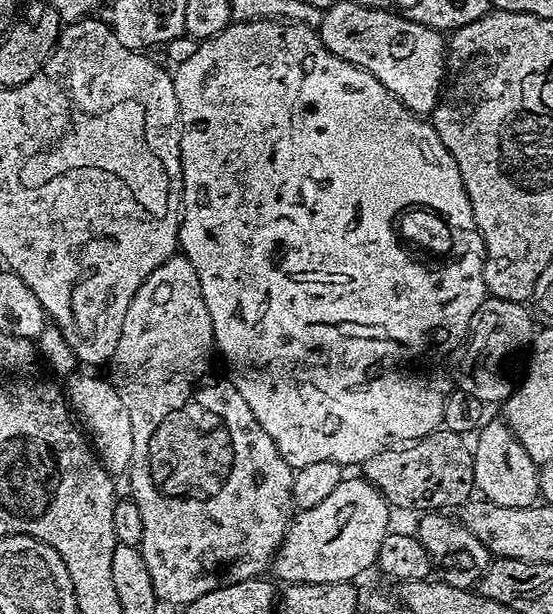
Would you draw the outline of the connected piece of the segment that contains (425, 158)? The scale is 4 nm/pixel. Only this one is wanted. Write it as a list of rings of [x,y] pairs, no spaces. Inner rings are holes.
[[[267,17],[265,19],[231,22],[225,30],[215,34],[211,39],[214,40],[211,43],[204,44],[188,63],[188,70],[194,75],[194,87],[186,87],[186,91],[176,91],[178,110],[183,107],[194,107],[194,111],[186,111],[186,121],[180,125],[180,138],[178,141],[178,150],[182,156],[182,221],[178,229],[178,246],[181,254],[185,255],[188,261],[192,261],[192,269],[196,269],[196,277],[200,281],[200,293],[204,297],[204,305],[208,305],[208,317],[212,317],[214,346],[217,354],[221,358],[223,355],[230,362],[231,372],[229,371],[229,374],[233,378],[236,389],[240,389],[240,397],[244,397],[244,401],[248,401],[248,407],[252,409],[252,417],[256,417],[256,421],[260,421],[260,429],[264,429],[264,433],[268,433],[268,437],[272,437],[272,441],[276,441],[276,449],[280,449],[280,457],[284,457],[284,461],[288,461],[290,467],[297,469],[304,465],[313,465],[316,461],[332,461],[343,465],[349,465],[349,463],[361,465],[365,463],[368,457],[372,457],[377,451],[383,450],[384,445],[393,444],[395,441],[423,439],[431,431],[437,431],[442,427],[444,401],[452,389],[451,376],[448,374],[447,368],[446,371],[442,368],[441,359],[446,354],[447,358],[457,348],[460,340],[465,336],[466,327],[470,323],[472,313],[476,313],[479,305],[487,299],[488,292],[486,287],[480,287],[480,283],[476,281],[476,283],[460,283],[458,285],[460,287],[458,289],[458,299],[452,299],[452,295],[450,297],[440,295],[440,293],[436,295],[436,289],[428,287],[428,285],[432,285],[430,279],[414,279],[414,277],[404,279],[404,273],[402,273],[404,269],[396,267],[396,265],[400,265],[400,259],[404,259],[404,257],[396,257],[396,251],[392,251],[394,257],[390,257],[390,263],[384,269],[382,227],[384,227],[384,223],[392,221],[396,217],[399,208],[406,207],[409,203],[427,205],[428,201],[432,201],[436,197],[462,199],[462,194],[466,190],[464,189],[462,174],[452,157],[452,153],[448,153],[448,149],[440,141],[440,137],[435,133],[433,126],[425,118],[409,111],[391,91],[384,89],[384,85],[380,85],[380,81],[376,81],[376,77],[372,77],[372,73],[368,73],[364,69],[360,69],[356,65],[336,57],[327,47],[323,47],[317,30],[303,27],[300,23],[283,21],[278,17]],[[398,283],[412,283],[412,285],[416,283],[420,287],[396,287]]]

